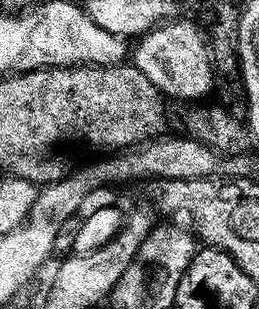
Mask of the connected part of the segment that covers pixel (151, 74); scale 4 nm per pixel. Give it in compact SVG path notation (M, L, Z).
M177 19L151 29L135 42L130 61L136 69L160 89L165 98L177 97L180 101L196 101L214 89L214 65L210 60L210 49L199 41L200 33L192 25L183 25Z

